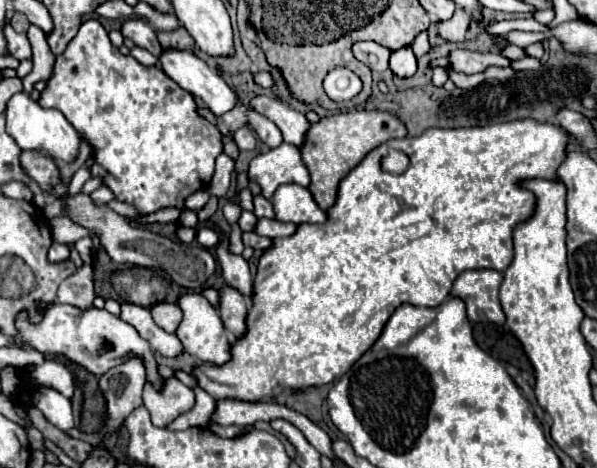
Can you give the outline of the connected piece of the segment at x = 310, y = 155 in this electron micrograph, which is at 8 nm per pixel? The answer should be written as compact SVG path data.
M348 111L322 117L318 123L312 123L306 131L306 143L300 147L300 151L302 161L310 173L308 191L312 193L318 207L328 209L334 203L340 179L352 167L356 167L368 151L396 137L406 137L406 127L394 115L382 111Z

